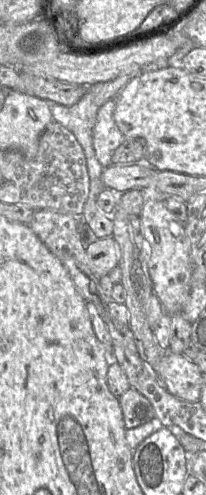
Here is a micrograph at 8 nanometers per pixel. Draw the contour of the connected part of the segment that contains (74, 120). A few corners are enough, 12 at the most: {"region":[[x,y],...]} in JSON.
{"region":[[127,76],[88,85],[73,105],[50,103],[53,121],[70,130],[83,148],[88,197],[105,188],[93,148],[97,112],[115,99]]}

